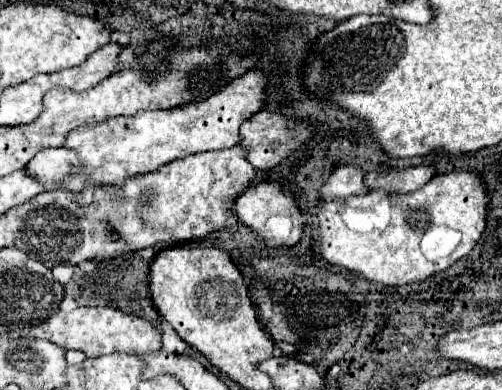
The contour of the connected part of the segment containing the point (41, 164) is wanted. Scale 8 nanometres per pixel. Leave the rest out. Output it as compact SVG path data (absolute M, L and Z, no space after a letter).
M44 148L28 162L28 172L44 182L48 190L58 188L58 180L76 170L80 170L76 152L64 148Z

